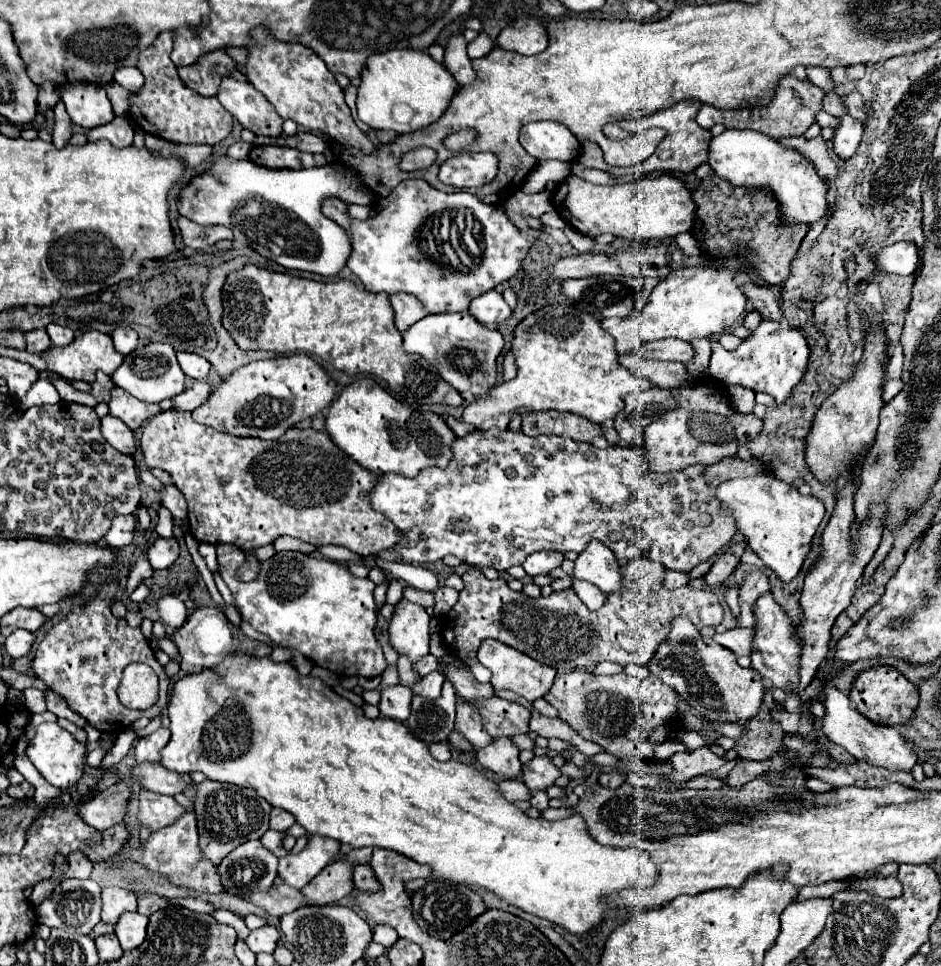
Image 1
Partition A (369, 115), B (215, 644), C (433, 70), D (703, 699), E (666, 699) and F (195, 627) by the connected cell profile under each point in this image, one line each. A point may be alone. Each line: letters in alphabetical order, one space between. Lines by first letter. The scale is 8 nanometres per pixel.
A C
B F
D
E

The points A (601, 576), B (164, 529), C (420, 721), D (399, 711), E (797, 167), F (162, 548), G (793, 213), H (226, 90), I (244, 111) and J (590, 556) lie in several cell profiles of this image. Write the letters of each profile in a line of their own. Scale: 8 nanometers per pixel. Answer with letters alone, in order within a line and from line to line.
A J
B
C
D
E G
F
H I

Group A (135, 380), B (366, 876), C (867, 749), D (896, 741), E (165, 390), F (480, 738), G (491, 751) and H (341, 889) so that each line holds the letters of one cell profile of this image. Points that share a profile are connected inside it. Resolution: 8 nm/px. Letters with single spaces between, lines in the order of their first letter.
A E
B
C D
F
G
H

